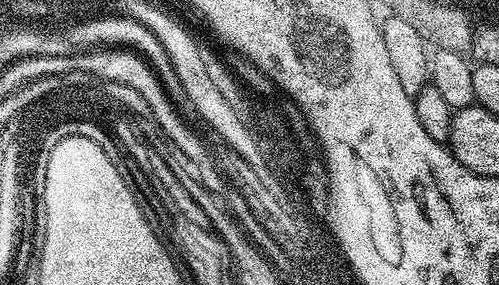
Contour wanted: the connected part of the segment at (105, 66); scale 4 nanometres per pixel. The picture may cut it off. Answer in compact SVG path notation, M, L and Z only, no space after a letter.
M97 48L71 57L57 57L56 60L62 62L62 71L72 69L85 72L87 75L94 75L99 79L125 84L125 86L133 88L147 104L148 113L154 116L164 134L172 140L172 145L193 160L194 167L199 170L201 176L208 175L209 171L206 165L213 154L179 116L172 104L174 101L164 89L161 79L141 54L126 48Z

